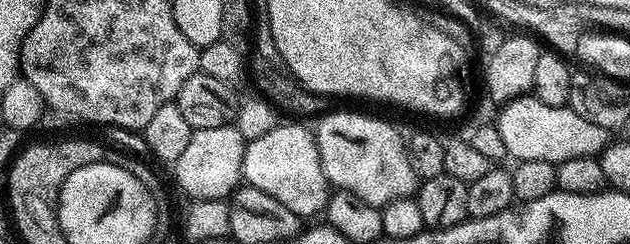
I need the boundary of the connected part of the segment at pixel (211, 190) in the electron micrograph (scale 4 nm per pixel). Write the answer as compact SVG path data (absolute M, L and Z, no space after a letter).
M234 125L216 129L191 130L190 140L184 153L172 165L174 179L178 187L191 200L220 199L229 200L243 182L242 166L246 152L246 140Z

